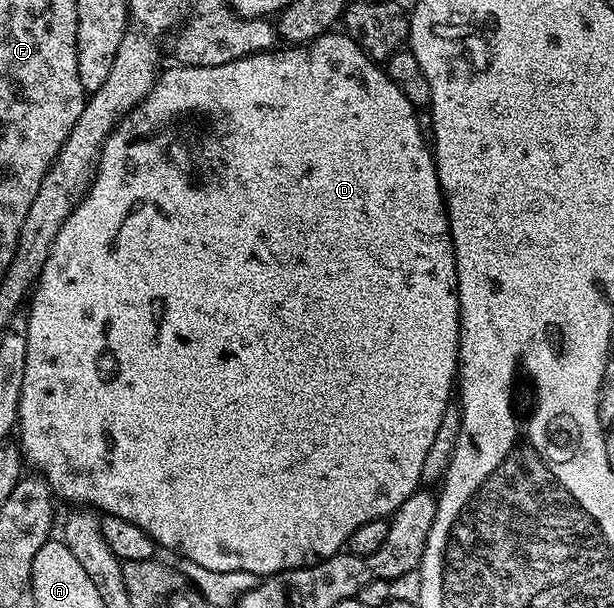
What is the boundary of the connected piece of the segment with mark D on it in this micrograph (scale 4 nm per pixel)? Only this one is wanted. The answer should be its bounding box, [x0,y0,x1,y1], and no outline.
[16,33,462,577]

